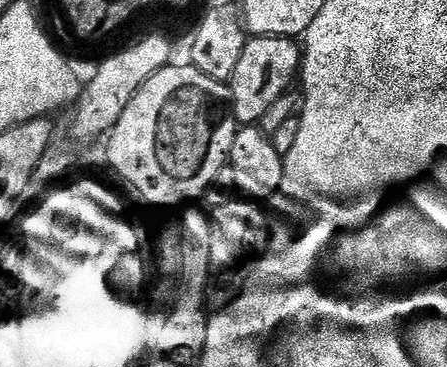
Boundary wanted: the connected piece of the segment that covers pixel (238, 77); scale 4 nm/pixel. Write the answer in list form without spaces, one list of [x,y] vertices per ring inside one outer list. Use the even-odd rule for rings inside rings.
[[[261,35],[248,38],[245,49],[241,53],[241,59],[237,64],[237,69],[229,80],[229,90],[231,101],[235,108],[235,117],[240,124],[255,125],[259,118],[266,116],[271,106],[282,97],[287,91],[287,86],[291,82],[296,82],[301,71],[301,47],[294,38],[281,35]]]

